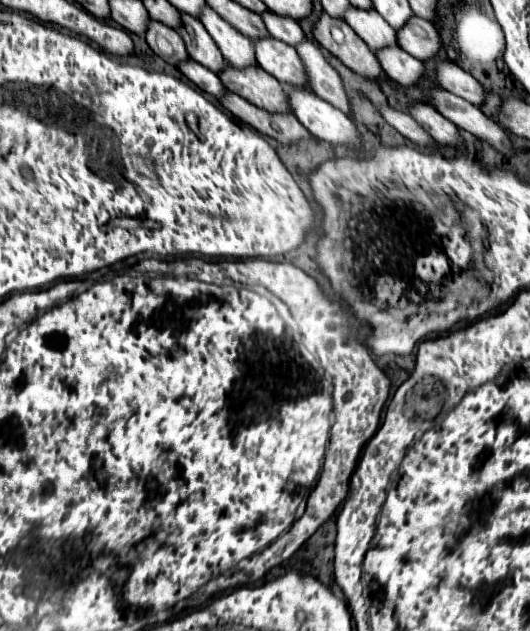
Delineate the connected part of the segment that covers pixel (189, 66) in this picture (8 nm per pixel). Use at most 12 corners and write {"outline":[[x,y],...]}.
{"outline":[[196,61],[180,69],[204,93],[220,99],[228,93],[220,77]]}

